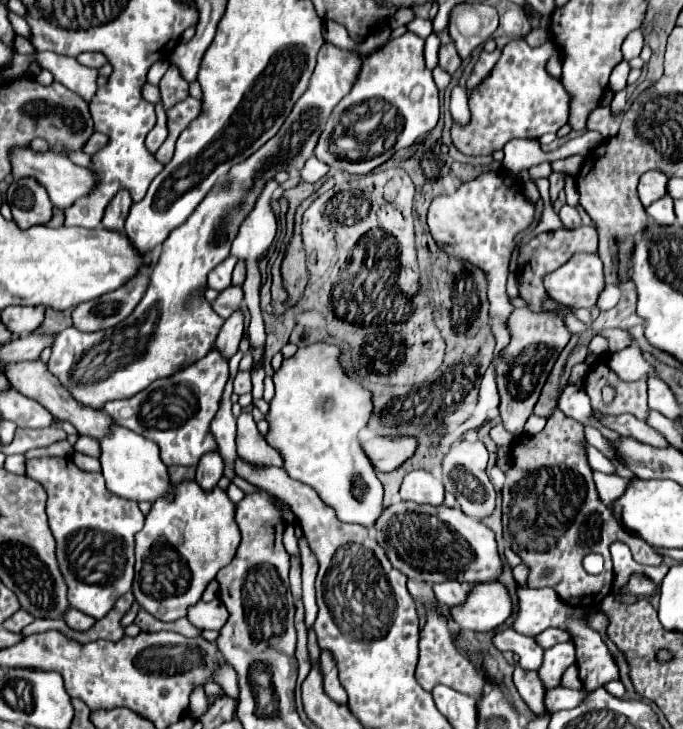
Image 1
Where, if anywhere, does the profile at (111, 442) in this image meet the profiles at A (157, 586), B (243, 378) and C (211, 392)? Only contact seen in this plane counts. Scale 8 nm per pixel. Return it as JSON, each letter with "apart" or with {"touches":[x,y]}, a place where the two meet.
{"A":{"touches":[166,496]},"B":"apart","C":{"touches":[146,439]}}

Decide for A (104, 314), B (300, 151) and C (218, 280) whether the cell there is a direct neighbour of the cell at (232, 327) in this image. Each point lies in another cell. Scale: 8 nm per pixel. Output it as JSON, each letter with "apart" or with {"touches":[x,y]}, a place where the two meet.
{"A":"apart","B":{"touches":[218,331]},"C":"apart"}

